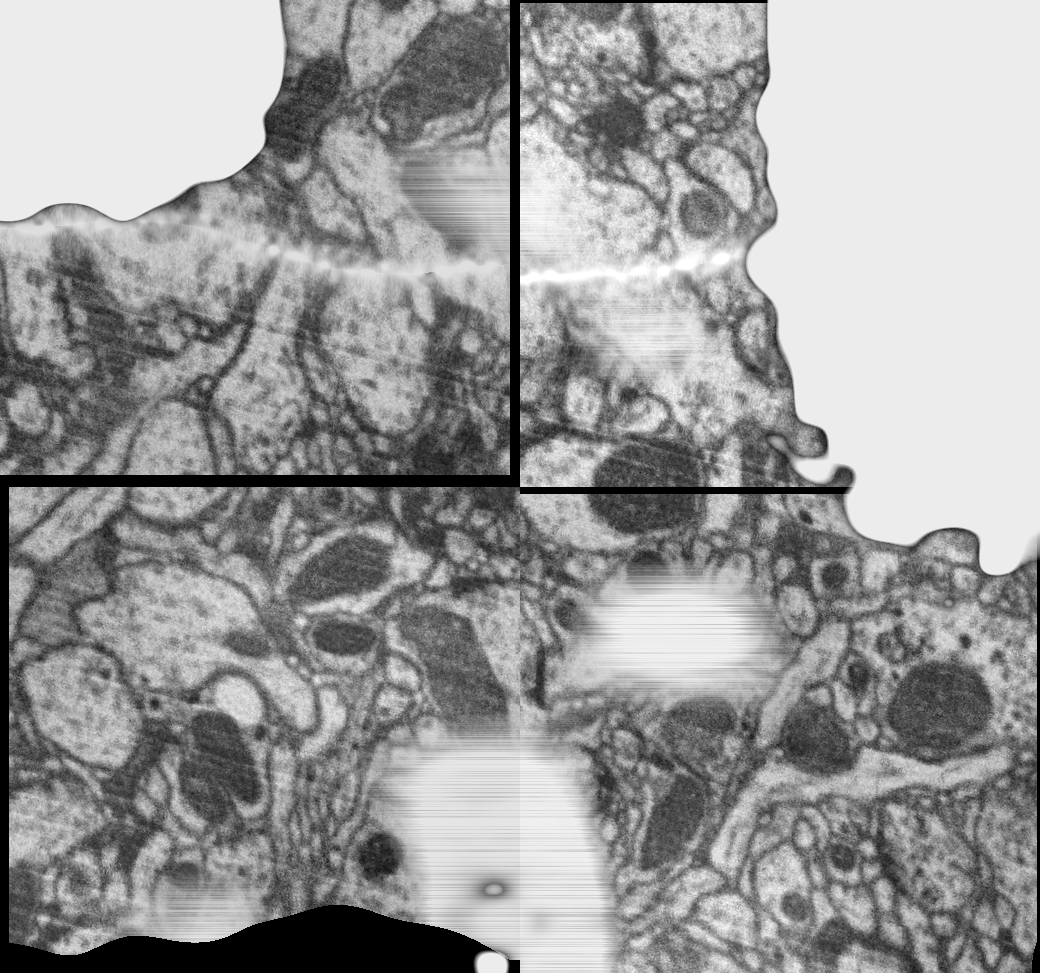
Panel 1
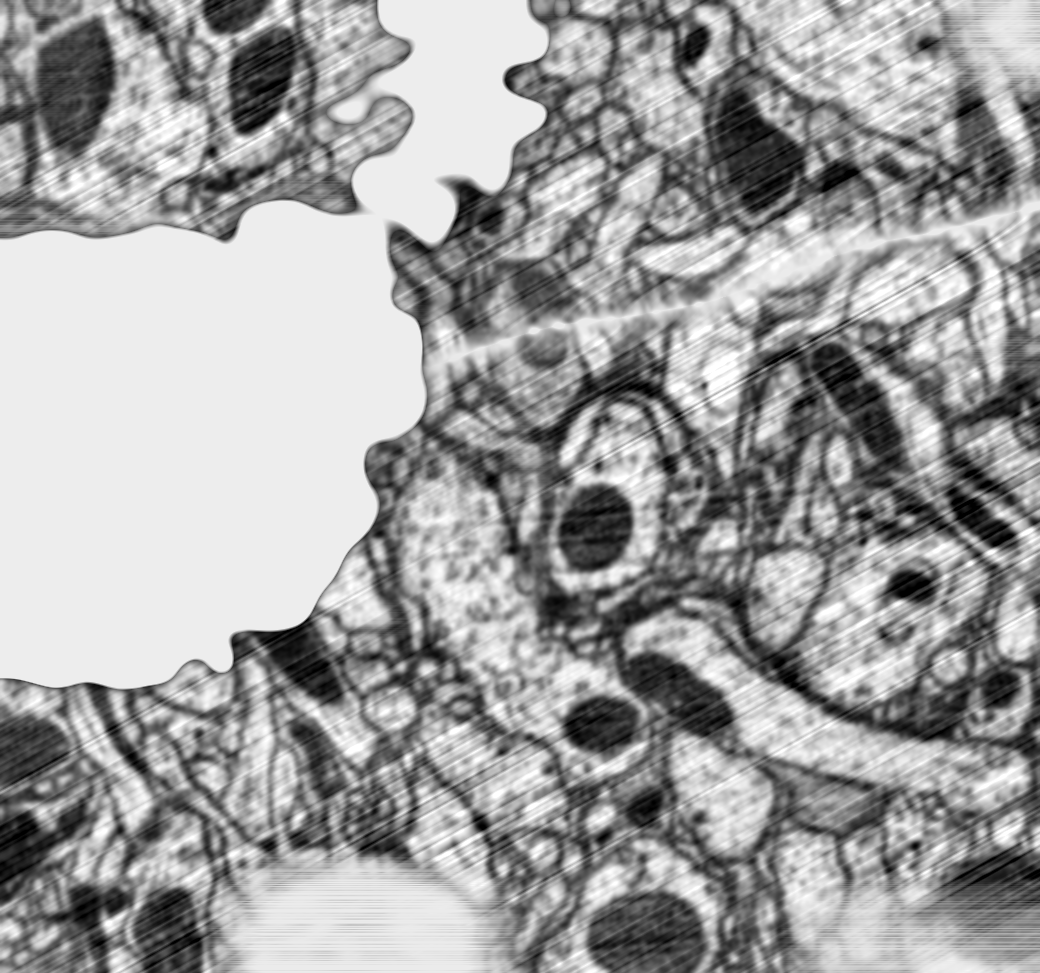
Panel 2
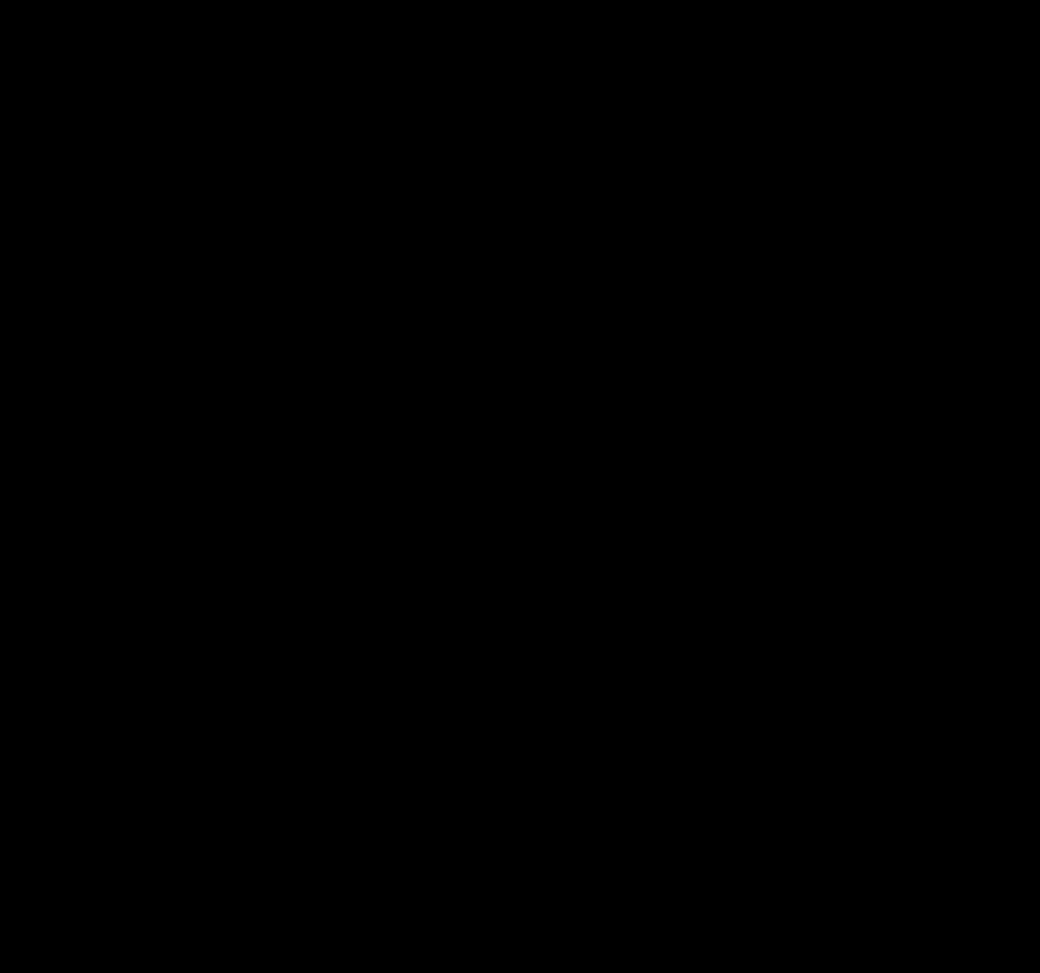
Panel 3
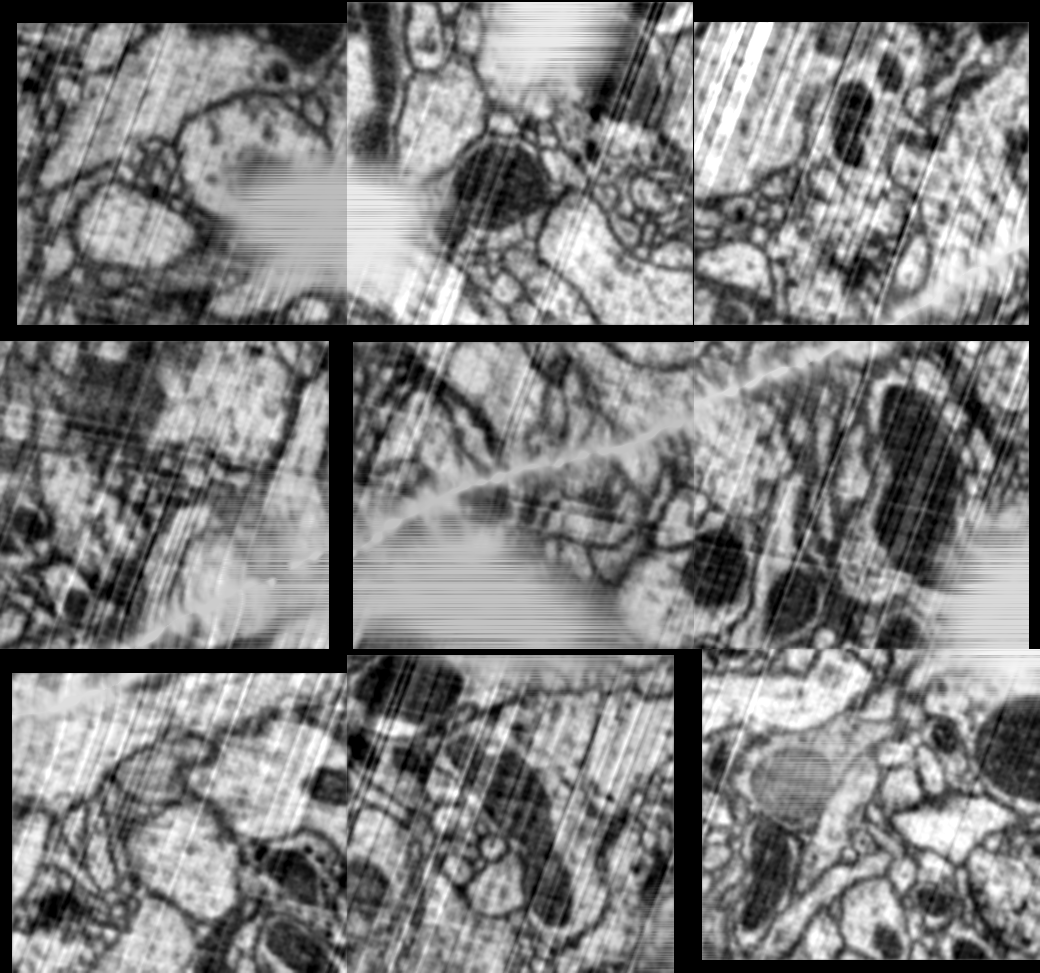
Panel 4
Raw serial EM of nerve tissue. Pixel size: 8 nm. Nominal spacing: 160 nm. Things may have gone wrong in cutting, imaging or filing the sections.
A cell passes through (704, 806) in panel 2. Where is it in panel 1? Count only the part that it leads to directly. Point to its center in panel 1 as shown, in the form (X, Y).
(174, 629)

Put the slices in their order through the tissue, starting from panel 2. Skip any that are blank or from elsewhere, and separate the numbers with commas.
2, 4, 1

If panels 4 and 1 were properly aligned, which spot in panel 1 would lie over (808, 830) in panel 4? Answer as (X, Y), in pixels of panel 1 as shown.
(717, 774)

